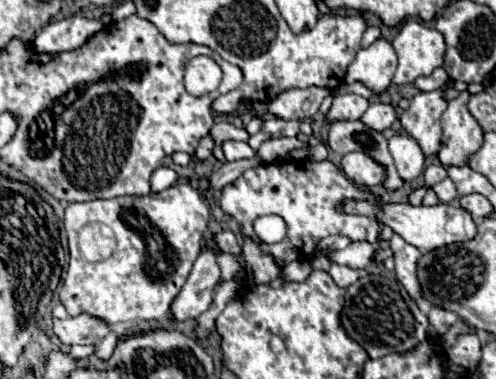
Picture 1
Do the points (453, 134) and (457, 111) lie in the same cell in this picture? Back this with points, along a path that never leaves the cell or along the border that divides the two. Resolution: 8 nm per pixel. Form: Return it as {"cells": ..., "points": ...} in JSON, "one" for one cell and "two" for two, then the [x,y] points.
{"cells":"one","points":[[449,122]]}

